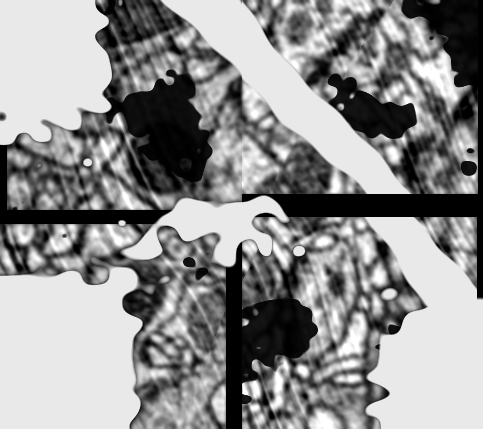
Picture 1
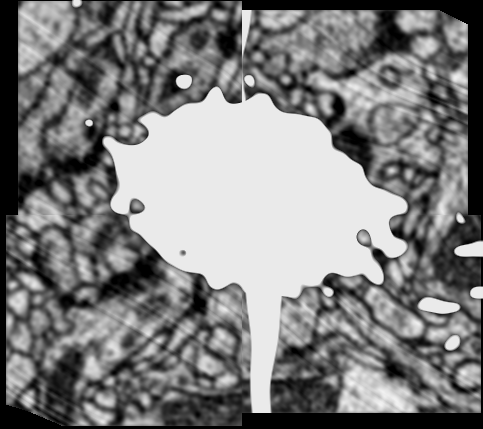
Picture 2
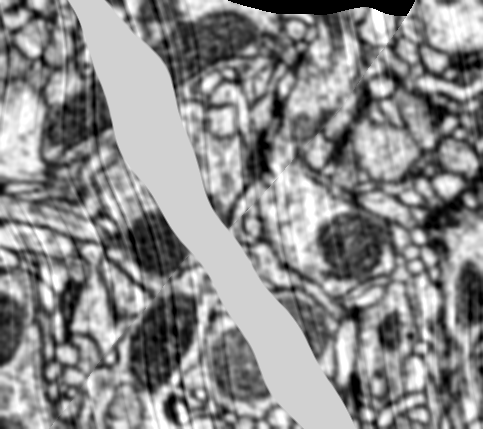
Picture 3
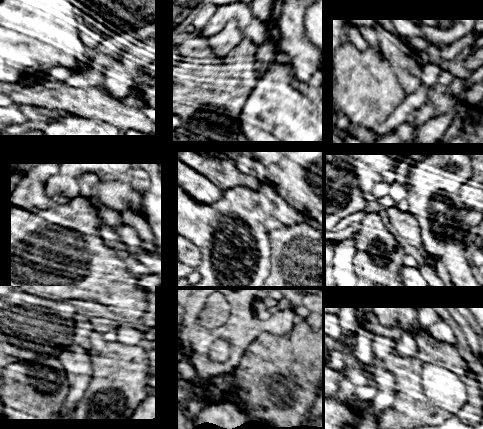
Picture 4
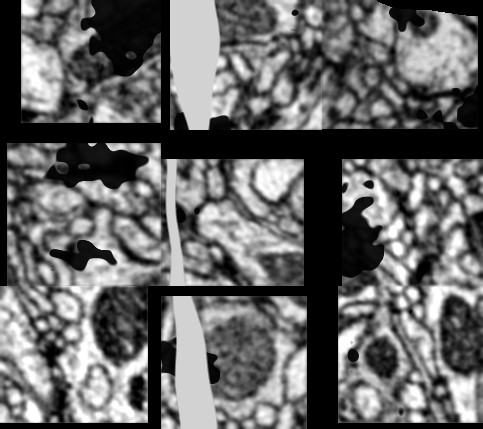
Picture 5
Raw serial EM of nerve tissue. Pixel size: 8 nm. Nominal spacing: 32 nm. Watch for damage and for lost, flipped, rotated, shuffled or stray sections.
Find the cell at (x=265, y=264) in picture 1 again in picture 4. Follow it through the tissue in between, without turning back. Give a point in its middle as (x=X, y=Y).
(x=309, y=277)

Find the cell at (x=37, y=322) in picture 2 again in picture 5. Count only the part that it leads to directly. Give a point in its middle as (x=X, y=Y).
(x=373, y=75)

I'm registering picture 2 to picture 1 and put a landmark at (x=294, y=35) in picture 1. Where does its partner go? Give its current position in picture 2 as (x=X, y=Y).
(x=162, y=299)

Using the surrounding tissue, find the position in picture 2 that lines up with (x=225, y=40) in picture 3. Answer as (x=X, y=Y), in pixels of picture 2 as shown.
(x=195, y=411)

